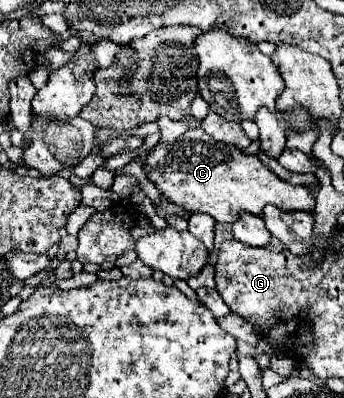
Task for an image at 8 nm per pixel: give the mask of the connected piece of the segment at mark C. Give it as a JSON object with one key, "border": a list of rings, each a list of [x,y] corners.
{"border":[[[195,134],[195,138],[205,138],[205,146],[193,148],[197,140],[187,142],[175,140],[167,146],[157,146],[145,160],[143,170],[147,178],[161,190],[161,194],[173,204],[187,208],[191,212],[205,212],[217,222],[233,224],[241,212],[251,212],[261,216],[267,204],[279,210],[303,210],[311,212],[315,208],[315,196],[309,194],[305,186],[293,186],[271,172],[257,156],[245,156],[239,148],[213,140],[209,134]]]}

